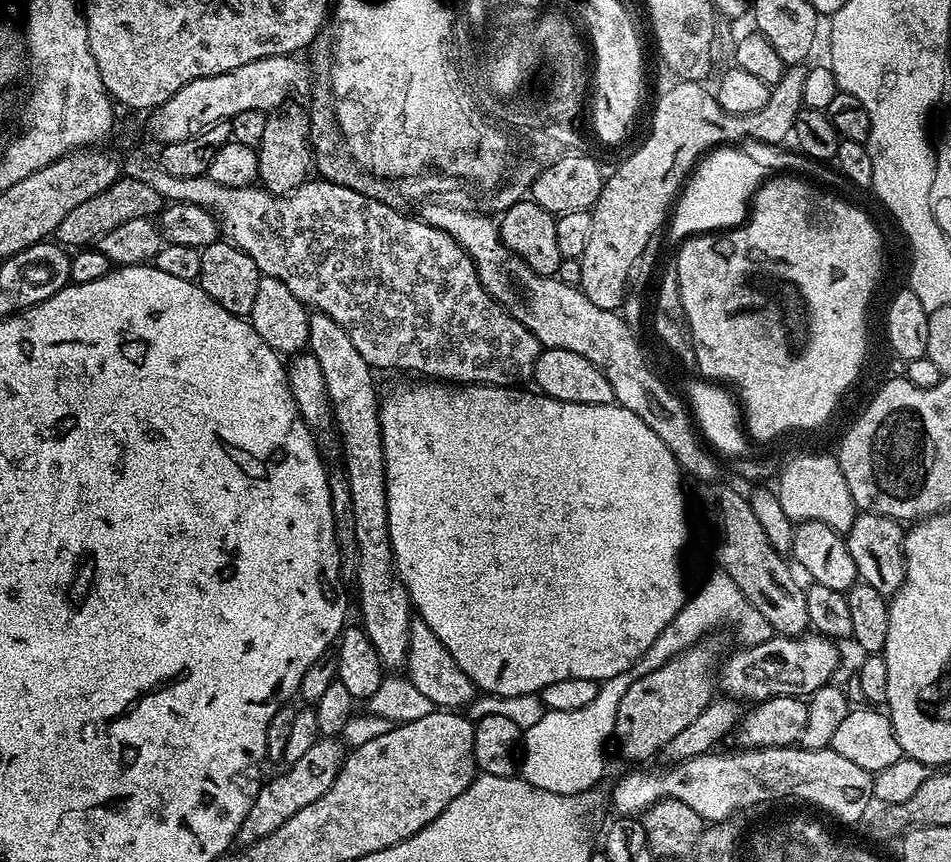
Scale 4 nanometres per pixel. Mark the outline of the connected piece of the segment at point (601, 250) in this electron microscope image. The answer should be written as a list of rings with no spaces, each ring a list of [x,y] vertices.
[[[792,66],[789,67],[783,74],[780,81],[777,84],[771,85],[772,93],[770,98],[766,102],[766,106],[762,106],[762,110],[754,110],[750,114],[730,114],[730,110],[722,110],[722,106],[718,106],[715,95],[711,91],[708,92],[703,87],[705,86],[700,82],[676,82],[673,88],[668,88],[660,96],[660,101],[656,104],[656,109],[652,112],[652,129],[648,132],[648,137],[613,170],[612,176],[610,175],[605,179],[604,185],[602,186],[602,194],[598,198],[598,202],[593,208],[590,209],[594,222],[590,229],[590,238],[586,241],[586,250],[580,256],[582,278],[579,282],[580,291],[586,294],[586,298],[590,298],[590,302],[594,302],[594,306],[602,306],[602,310],[616,310],[623,305],[626,297],[629,295],[630,289],[628,289],[628,279],[632,276],[632,267],[636,264],[636,259],[643,254],[648,248],[648,243],[652,240],[652,235],[656,231],[665,227],[666,221],[670,216],[670,209],[673,207],[674,201],[677,199],[678,193],[681,191],[682,185],[687,181],[691,171],[696,167],[698,161],[713,148],[719,148],[721,146],[732,146],[737,142],[744,142],[740,140],[757,140],[760,144],[780,144],[784,139],[789,139],[792,136],[792,127],[794,122],[798,118],[800,109],[804,107],[802,102],[802,82],[806,82],[806,71],[803,67]]]

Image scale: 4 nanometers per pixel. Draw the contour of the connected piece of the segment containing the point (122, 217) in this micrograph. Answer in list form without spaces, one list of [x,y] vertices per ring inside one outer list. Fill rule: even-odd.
[[[135,175],[127,176],[114,181],[106,190],[102,190],[102,194],[94,194],[94,198],[89,198],[88,201],[81,202],[75,210],[70,210],[70,214],[66,214],[62,222],[58,222],[55,239],[69,249],[79,250],[95,245],[103,236],[110,234],[114,226],[134,222],[134,218],[146,220],[159,217],[166,201],[160,197],[158,190],[154,190],[154,186],[146,186],[146,182],[138,182]]]

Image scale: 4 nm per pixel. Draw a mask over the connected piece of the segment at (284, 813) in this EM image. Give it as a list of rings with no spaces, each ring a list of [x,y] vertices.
[[[321,738],[298,758],[298,762],[285,767],[281,776],[276,776],[273,780],[265,779],[261,783],[258,794],[254,798],[254,806],[250,806],[250,814],[242,818],[242,826],[236,832],[235,843],[240,846],[247,846],[258,842],[258,838],[266,838],[266,834],[272,834],[286,822],[286,818],[294,818],[298,810],[303,810],[305,806],[310,806],[334,786],[334,778],[338,778],[338,770],[342,770],[346,748],[339,739]]]

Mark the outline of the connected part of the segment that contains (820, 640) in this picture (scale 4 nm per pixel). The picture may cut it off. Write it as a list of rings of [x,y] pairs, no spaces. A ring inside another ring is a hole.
[[[773,634],[761,644],[741,647],[733,656],[723,657],[718,668],[718,688],[725,697],[737,702],[759,702],[770,698],[810,698],[823,684],[829,683],[840,664],[841,645],[829,636]]]

